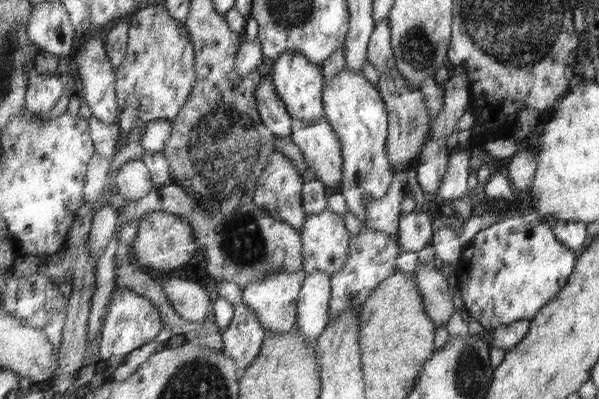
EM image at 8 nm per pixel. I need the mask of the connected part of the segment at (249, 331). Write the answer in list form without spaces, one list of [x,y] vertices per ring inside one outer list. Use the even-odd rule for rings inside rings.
[[[244,301],[234,305],[234,318],[223,335],[223,349],[226,355],[232,357],[240,374],[252,366],[258,356],[266,336],[264,324],[250,310]]]

